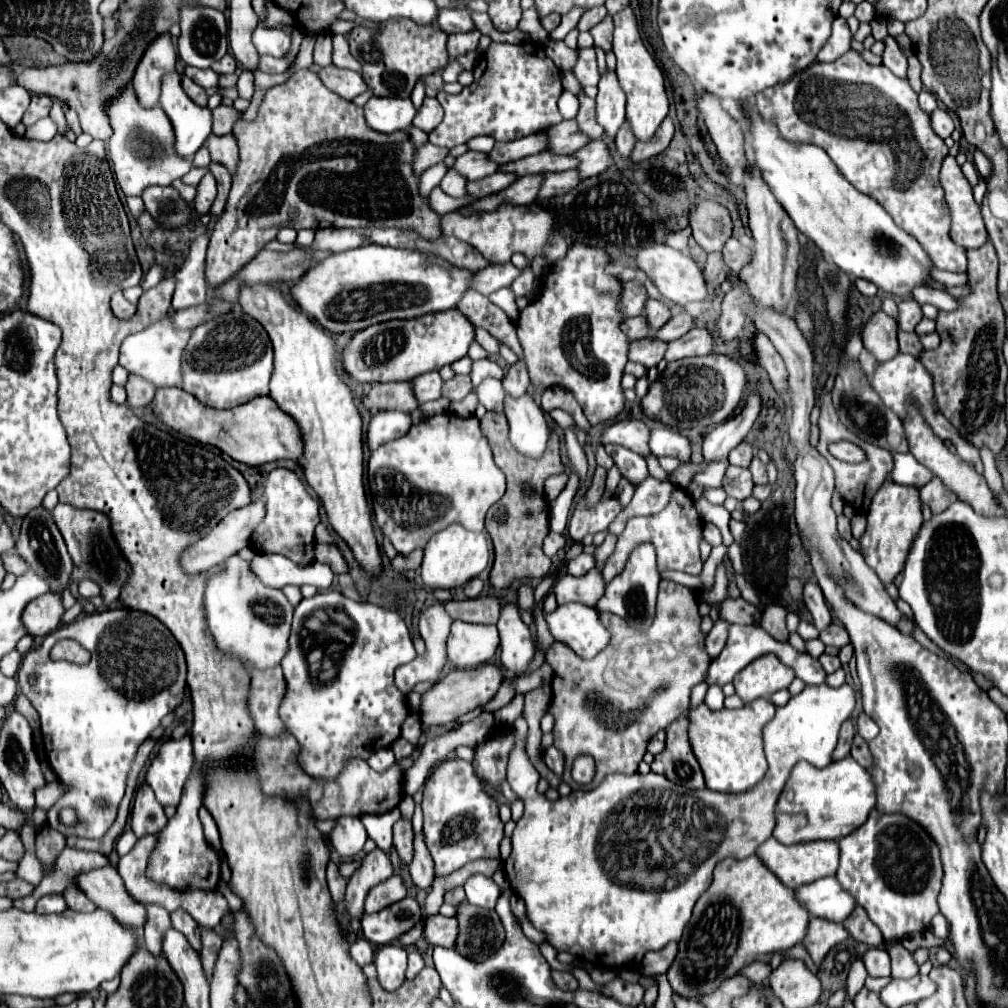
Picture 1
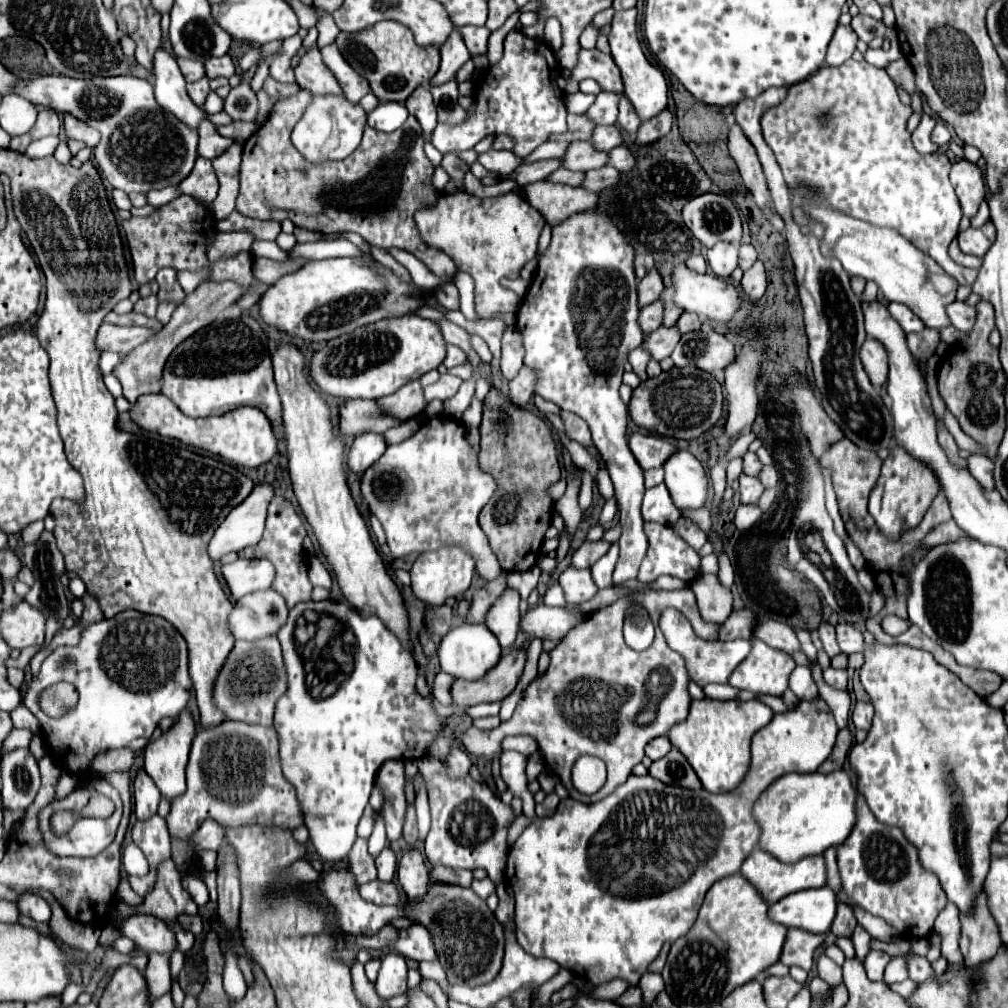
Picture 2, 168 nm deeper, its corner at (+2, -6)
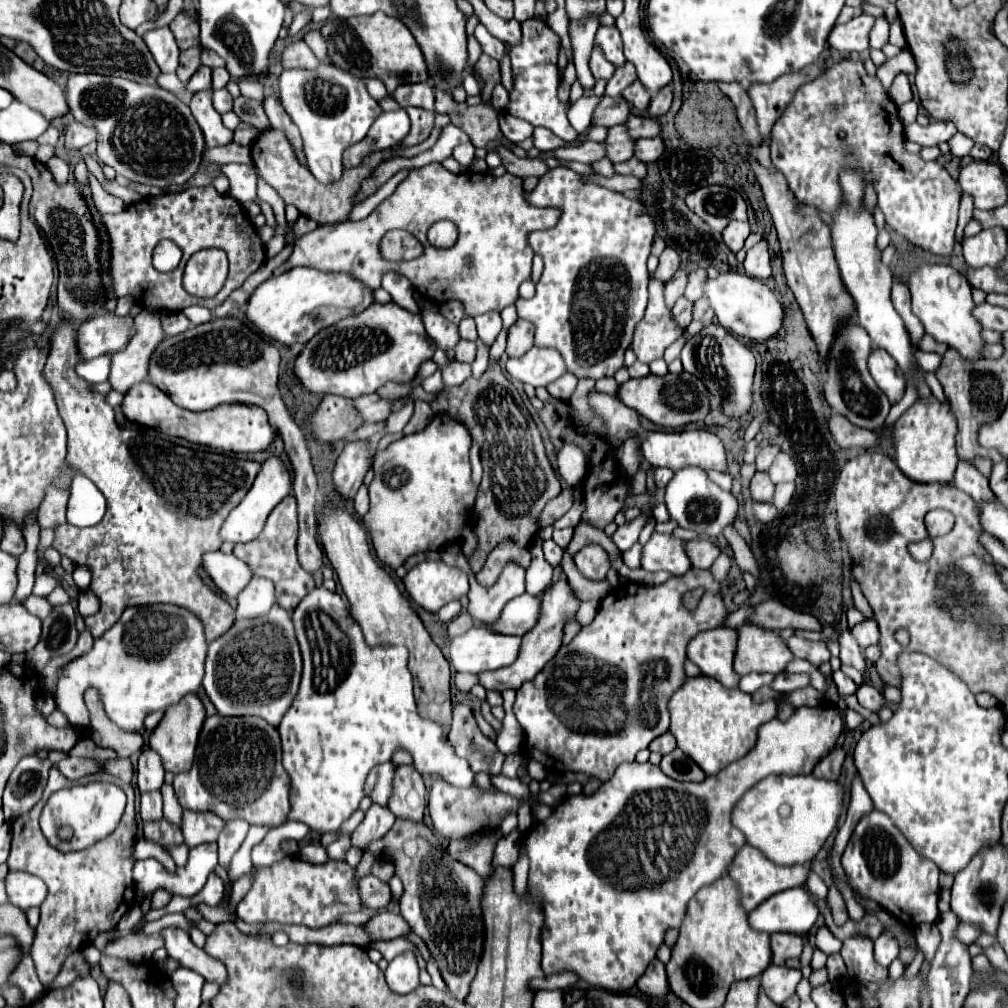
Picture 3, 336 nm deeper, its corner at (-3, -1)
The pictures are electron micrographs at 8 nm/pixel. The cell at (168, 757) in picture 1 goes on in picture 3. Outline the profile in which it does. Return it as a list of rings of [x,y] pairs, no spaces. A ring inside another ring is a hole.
[[[187,694],[187,698],[183,698],[183,702],[165,710],[165,718],[159,722],[159,726],[149,736],[149,748],[155,750],[161,756],[163,768],[167,772],[181,774],[181,772],[191,770],[195,748],[197,748],[197,738],[199,738],[199,730],[203,726],[203,720],[205,720],[205,708],[195,694]]]

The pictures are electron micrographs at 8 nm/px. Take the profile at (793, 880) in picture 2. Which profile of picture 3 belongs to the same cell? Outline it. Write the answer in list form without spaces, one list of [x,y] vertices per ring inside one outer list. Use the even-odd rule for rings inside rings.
[[[745,844],[737,856],[733,858],[733,864],[729,866],[729,876],[737,882],[739,890],[741,890],[741,902],[743,902],[743,908],[747,912],[755,910],[761,902],[765,902],[767,898],[771,898],[773,894],[777,892],[783,892],[787,888],[797,888],[797,886],[803,886],[809,878],[809,872],[811,872],[811,866],[809,864],[799,864],[799,866],[777,866],[775,862],[769,862],[767,856],[761,854],[761,850]]]

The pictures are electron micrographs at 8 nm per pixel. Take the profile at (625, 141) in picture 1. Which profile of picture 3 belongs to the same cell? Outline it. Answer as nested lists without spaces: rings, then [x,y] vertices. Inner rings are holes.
[[[633,82],[631,86],[627,86],[627,90],[623,90],[621,94],[639,114],[645,114],[647,112],[647,106],[649,106],[649,100],[651,100],[651,94],[641,86],[641,82]]]

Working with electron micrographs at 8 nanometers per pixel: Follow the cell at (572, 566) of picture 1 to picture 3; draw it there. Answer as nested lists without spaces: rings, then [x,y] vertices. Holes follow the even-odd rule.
[[[641,514],[641,516],[637,516],[633,522],[625,522],[623,526],[619,526],[617,532],[611,536],[611,540],[617,544],[617,548],[619,548],[621,552],[625,552],[629,546],[633,546],[633,544],[637,542],[643,524],[645,524],[645,516]]]

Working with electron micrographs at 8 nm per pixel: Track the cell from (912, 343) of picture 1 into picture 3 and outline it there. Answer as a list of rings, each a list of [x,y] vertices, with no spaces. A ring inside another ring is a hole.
[[[959,460],[953,484],[957,488],[961,488],[963,492],[967,492],[975,502],[983,502],[983,500],[995,498],[991,494],[987,476],[983,476],[979,470],[975,470],[975,466],[971,462],[967,462],[967,460]]]

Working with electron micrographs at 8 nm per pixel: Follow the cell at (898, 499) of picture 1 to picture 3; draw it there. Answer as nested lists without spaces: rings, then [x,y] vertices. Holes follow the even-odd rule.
[[[933,396],[925,402],[915,402],[893,426],[893,448],[895,448],[895,464],[897,468],[911,478],[913,482],[931,484],[931,482],[953,482],[953,474],[957,468],[957,452],[955,452],[955,432],[957,422],[951,418],[949,404],[939,404]]]

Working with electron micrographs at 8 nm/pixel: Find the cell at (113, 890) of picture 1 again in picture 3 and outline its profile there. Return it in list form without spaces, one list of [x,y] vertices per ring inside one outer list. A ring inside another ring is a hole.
[[[165,928],[161,930],[161,936],[165,940],[165,948],[169,956],[175,958],[181,966],[203,974],[205,980],[215,980],[217,984],[225,982],[225,976],[227,976],[225,966],[219,960],[205,954],[205,950],[197,948],[185,930]]]

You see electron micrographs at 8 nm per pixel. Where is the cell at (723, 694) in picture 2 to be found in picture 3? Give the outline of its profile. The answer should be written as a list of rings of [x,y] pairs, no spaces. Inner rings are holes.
[[[747,674],[741,678],[739,682],[739,690],[747,692],[747,694],[755,694],[759,688],[769,686],[773,682],[773,674]]]

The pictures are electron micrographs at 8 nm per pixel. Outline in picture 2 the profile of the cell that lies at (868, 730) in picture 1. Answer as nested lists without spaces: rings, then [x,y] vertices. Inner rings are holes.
[[[858,701],[854,711],[852,711],[852,721],[856,725],[856,729],[868,729],[872,725],[872,717],[874,717],[874,707],[868,701]]]

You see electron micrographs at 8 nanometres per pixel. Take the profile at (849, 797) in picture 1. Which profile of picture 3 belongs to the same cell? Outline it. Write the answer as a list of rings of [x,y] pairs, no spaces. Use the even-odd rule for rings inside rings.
[[[767,776],[751,788],[733,810],[733,824],[747,836],[747,844],[759,848],[775,864],[809,864],[837,830],[845,804],[845,788],[839,782],[809,776]]]

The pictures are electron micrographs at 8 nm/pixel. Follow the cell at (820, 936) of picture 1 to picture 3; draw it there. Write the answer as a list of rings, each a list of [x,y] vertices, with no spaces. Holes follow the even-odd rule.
[[[775,932],[771,934],[771,950],[773,950],[773,964],[783,966],[785,960],[801,956],[803,936],[789,932]]]

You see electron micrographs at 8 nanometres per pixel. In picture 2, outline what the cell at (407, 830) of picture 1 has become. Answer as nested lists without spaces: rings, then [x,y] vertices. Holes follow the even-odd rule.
[[[386,761],[376,775],[376,785],[384,791],[384,805],[380,815],[384,817],[388,841],[392,843],[402,837],[402,823],[404,823],[404,811],[406,811],[404,763]]]

